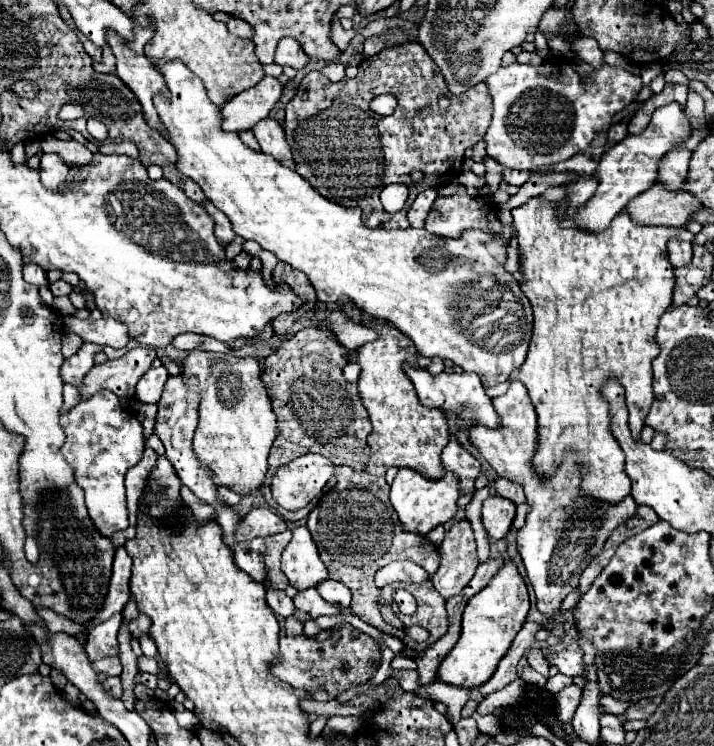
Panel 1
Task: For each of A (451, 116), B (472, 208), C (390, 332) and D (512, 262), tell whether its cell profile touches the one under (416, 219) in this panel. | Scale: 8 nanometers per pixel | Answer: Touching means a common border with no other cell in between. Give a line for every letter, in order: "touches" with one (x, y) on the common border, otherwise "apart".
A: touches (423, 190)
B: touches (429, 211)
C: apart
D: apart

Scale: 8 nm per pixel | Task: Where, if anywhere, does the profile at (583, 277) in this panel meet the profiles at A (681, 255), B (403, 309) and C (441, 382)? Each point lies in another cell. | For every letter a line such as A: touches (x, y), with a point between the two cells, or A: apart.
A: touches (667, 249)
B: touches (527, 350)
C: touches (487, 395)

